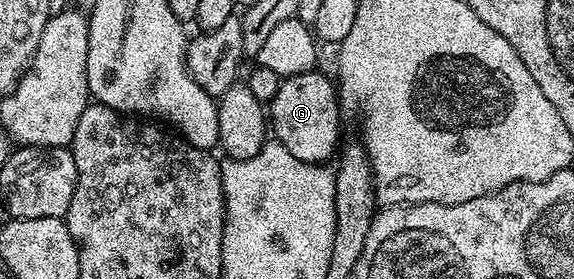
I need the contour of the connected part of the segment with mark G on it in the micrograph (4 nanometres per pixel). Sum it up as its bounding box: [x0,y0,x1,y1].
[268,69,340,164]

